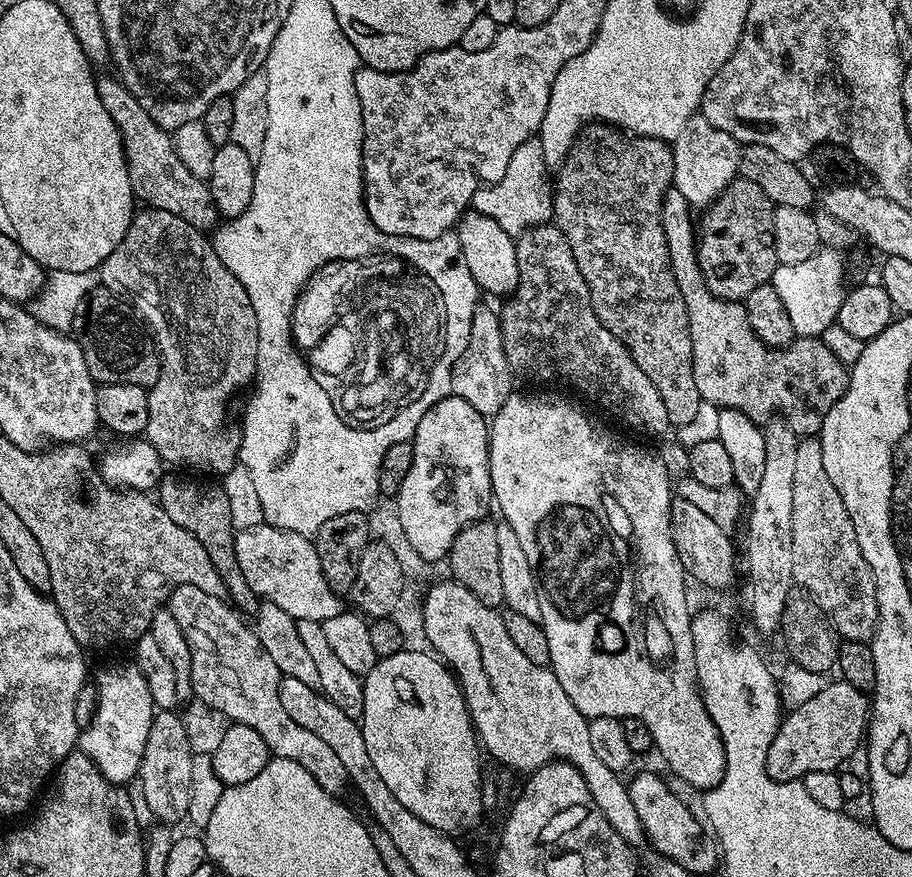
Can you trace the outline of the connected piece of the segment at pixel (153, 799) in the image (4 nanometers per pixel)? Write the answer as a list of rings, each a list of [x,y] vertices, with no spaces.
[[[176,710],[157,711],[150,722],[150,734],[146,734],[146,750],[142,754],[138,785],[144,795],[145,806],[168,824],[175,820],[183,821],[188,815],[192,756],[181,713]]]

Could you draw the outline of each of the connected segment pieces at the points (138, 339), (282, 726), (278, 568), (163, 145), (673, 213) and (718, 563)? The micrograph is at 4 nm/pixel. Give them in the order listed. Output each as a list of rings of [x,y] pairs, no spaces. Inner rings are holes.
[[[99,286],[88,293],[82,308],[84,325],[78,339],[86,358],[86,366],[97,385],[125,384],[150,389],[160,377],[160,354],[146,331],[145,325],[134,315],[133,309],[115,292]]]
[[[183,584],[172,589],[172,595],[166,601],[167,611],[178,621],[178,626],[182,626],[182,634],[190,646],[192,655],[192,691],[195,699],[208,703],[214,710],[221,711],[233,724],[245,724],[249,728],[256,730],[259,737],[266,742],[273,757],[281,756],[290,758],[290,762],[298,762],[302,770],[306,770],[334,798],[343,797],[344,787],[349,787],[350,781],[346,774],[346,766],[342,766],[342,761],[318,738],[318,734],[306,730],[306,726],[298,726],[290,714],[282,707],[282,698],[278,698],[280,689],[280,671],[278,666],[274,666],[274,661],[270,659],[270,654],[262,650],[262,642],[258,642],[255,631],[243,624],[241,613],[229,606],[221,597],[205,594],[198,590],[198,586]]]
[[[265,522],[239,529],[235,538],[234,554],[238,558],[242,578],[250,582],[250,590],[254,590],[261,601],[278,606],[278,610],[286,610],[286,614],[297,621],[309,620],[319,624],[342,611],[341,597],[326,582],[315,543],[309,537]]]
[[[97,75],[95,79],[98,98],[102,100],[102,106],[106,106],[106,114],[110,114],[124,147],[133,197],[149,208],[170,210],[170,214],[178,214],[182,222],[190,222],[195,228],[215,229],[218,213],[208,185],[182,166],[182,158],[178,158],[174,150],[169,129],[158,126],[158,122],[138,106],[134,94],[130,94],[115,75]]]
[[[669,188],[664,195],[661,206],[661,223],[669,250],[669,261],[672,264],[678,288],[688,310],[690,346],[694,362],[694,383],[698,385],[701,401],[713,404],[715,408],[742,410],[746,418],[755,424],[764,426],[777,414],[779,419],[790,426],[790,430],[800,438],[812,438],[824,425],[826,414],[838,402],[848,388],[849,369],[825,346],[820,338],[796,338],[792,343],[777,350],[760,341],[756,331],[750,326],[743,303],[734,300],[723,300],[713,295],[704,282],[696,257],[698,234],[693,209],[686,198],[678,194],[676,188]]]
[[[676,498],[672,501],[672,509],[670,510],[670,530],[672,531],[672,537],[674,538],[674,550],[678,550],[678,558],[682,562],[682,566],[684,567],[685,573],[689,577],[692,576],[697,580],[700,584],[705,584],[708,588],[728,588],[732,583],[736,580],[736,556],[738,560],[738,552],[732,549],[732,536],[729,533],[726,533],[722,530],[722,526],[716,525],[706,514],[702,514],[702,510],[697,510],[691,502],[686,502],[685,500]]]

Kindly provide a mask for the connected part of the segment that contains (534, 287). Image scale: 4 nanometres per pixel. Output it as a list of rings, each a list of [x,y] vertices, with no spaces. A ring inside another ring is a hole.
[[[552,222],[538,224],[520,233],[515,241],[520,281],[514,294],[503,301],[504,308],[499,309],[502,342],[513,373],[517,377],[525,376],[526,379],[533,380],[536,383],[533,385],[536,386],[577,392],[590,403],[597,404],[606,415],[613,416],[622,427],[629,428],[640,436],[660,436],[664,431],[669,431],[662,394],[654,390],[654,382],[642,374],[642,366],[630,358],[626,346],[622,346],[622,342],[618,342],[618,338],[614,338],[614,334],[602,326],[598,314],[594,314],[590,290],[578,270],[578,262],[574,262],[570,242],[566,242],[562,230]]]

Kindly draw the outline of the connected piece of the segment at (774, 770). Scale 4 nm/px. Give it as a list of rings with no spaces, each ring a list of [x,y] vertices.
[[[836,678],[824,690],[807,699],[802,706],[791,709],[781,719],[780,728],[776,731],[774,742],[770,742],[770,750],[766,754],[766,770],[772,780],[790,782],[803,781],[806,774],[814,774],[814,770],[836,772],[853,759],[856,747],[862,744],[866,736],[866,729],[870,719],[870,700],[863,691],[856,689],[850,682]]]

